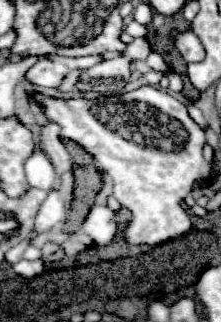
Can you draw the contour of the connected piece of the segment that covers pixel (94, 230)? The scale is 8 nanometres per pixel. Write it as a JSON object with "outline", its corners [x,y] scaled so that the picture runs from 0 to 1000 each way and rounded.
{"outline":[[[421,640],[376,714],[421,739],[430,758],[448,764],[493,764],[529,727],[529,689],[520,689],[520,658],[493,652],[484,640]]]}

